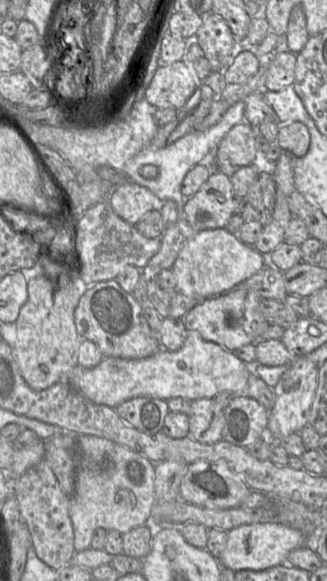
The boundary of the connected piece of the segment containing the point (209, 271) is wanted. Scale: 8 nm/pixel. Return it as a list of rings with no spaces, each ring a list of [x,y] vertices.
[[[224,227],[196,232],[185,241],[171,269],[176,278],[176,291],[190,298],[207,299],[233,290],[266,265],[268,265],[267,256],[242,242],[237,234],[229,232]]]

